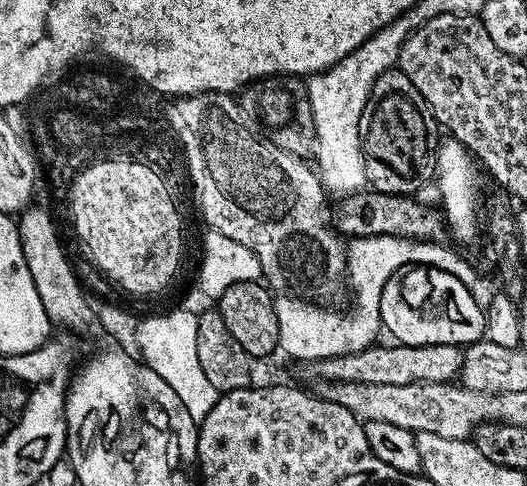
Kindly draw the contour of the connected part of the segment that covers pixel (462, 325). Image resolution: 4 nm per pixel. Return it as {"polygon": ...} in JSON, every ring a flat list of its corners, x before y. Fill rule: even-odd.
{"polygon":[[409,264,406,268,402,268,399,272,392,275,388,282,385,283,384,290,381,291,381,301,380,301,380,317,382,328,387,329,392,333,394,340,400,345,457,345,460,347,466,347,472,345,475,341,480,340,485,333,485,309,479,301,470,293,471,290,469,285,463,282,458,277,455,277,451,273,447,273,443,269,439,268,430,268,426,264]]}

